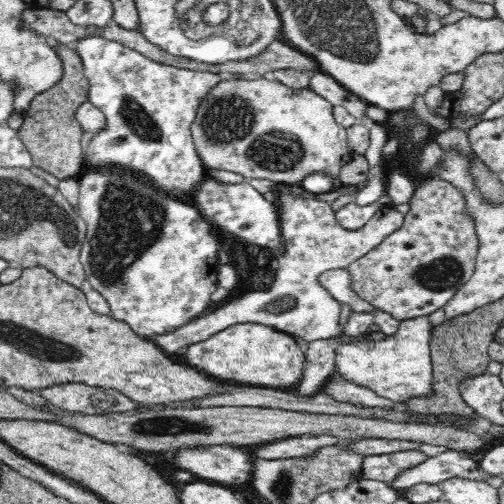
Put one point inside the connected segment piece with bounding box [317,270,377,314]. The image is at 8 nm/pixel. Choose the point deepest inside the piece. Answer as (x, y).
(337, 283)

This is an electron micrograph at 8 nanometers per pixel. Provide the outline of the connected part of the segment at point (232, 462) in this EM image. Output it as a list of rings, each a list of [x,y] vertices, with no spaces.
[[[229,445],[198,446],[176,450],[177,465],[198,478],[210,478],[217,484],[244,484],[250,482],[254,464],[252,458]]]

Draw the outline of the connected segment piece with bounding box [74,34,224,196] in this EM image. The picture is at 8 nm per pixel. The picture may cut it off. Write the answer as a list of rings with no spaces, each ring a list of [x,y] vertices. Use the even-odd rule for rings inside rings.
[[[101,34],[84,35],[84,38],[76,40],[74,53],[80,57],[85,77],[90,85],[89,101],[105,114],[104,130],[98,132],[96,136],[85,134],[83,164],[94,169],[122,167],[124,170],[148,175],[148,179],[154,180],[152,183],[156,187],[162,186],[166,192],[174,196],[193,194],[197,184],[206,174],[206,167],[197,154],[191,135],[191,124],[196,118],[200,100],[216,87],[224,76],[158,63]]]

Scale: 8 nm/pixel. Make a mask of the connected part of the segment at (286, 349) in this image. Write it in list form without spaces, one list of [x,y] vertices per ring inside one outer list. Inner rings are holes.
[[[236,324],[206,342],[192,344],[186,354],[189,366],[222,380],[284,390],[304,378],[305,355],[293,335],[265,324]]]

